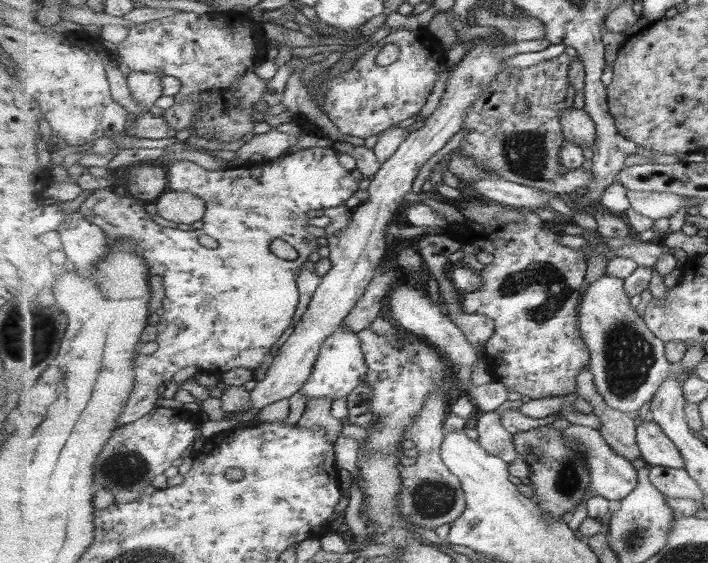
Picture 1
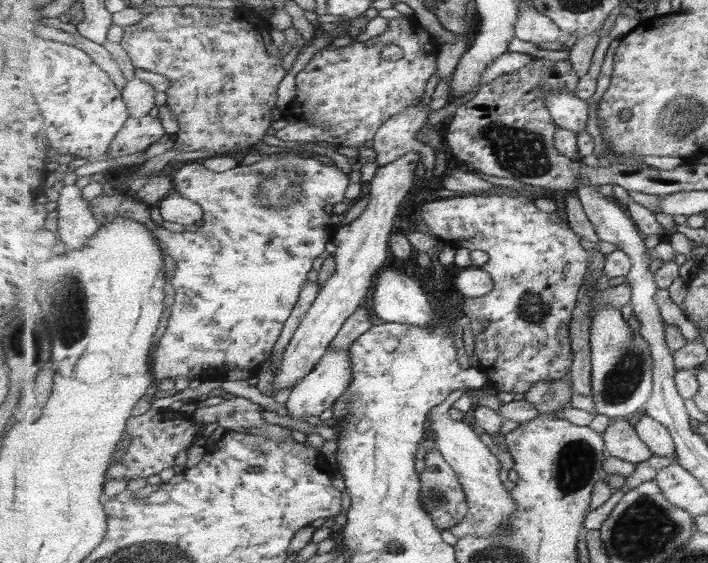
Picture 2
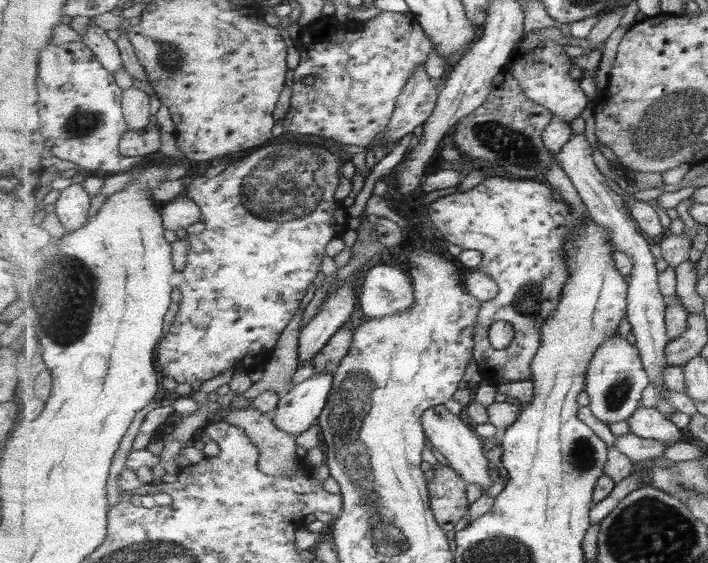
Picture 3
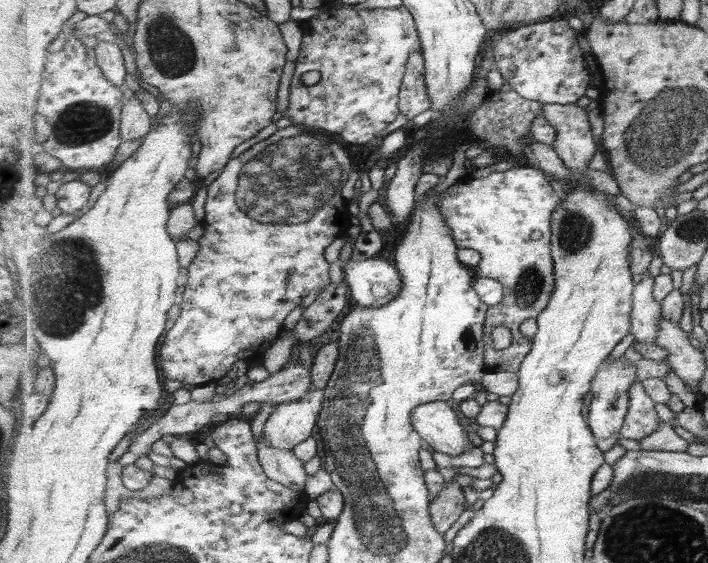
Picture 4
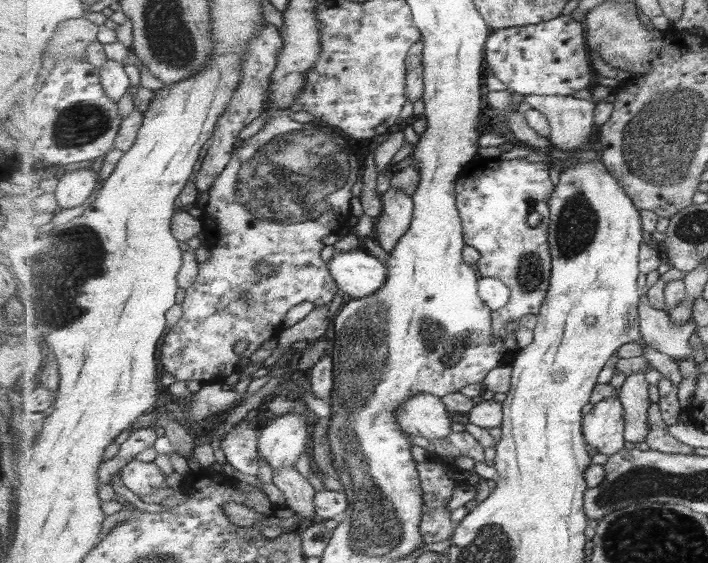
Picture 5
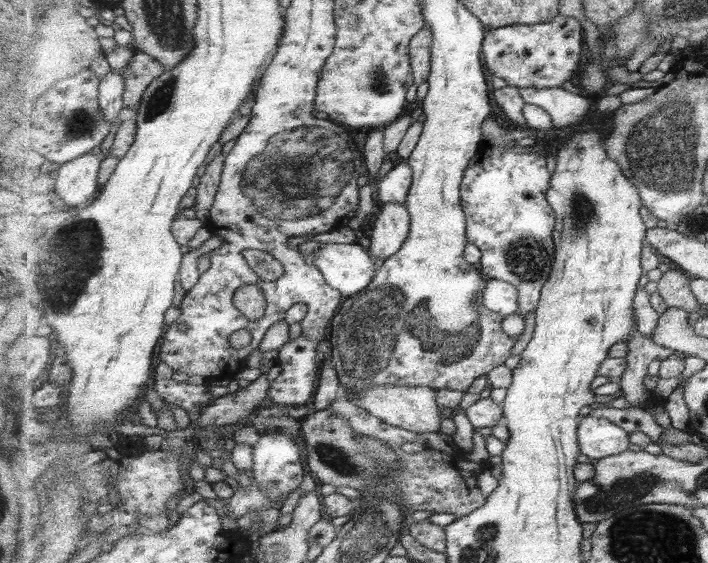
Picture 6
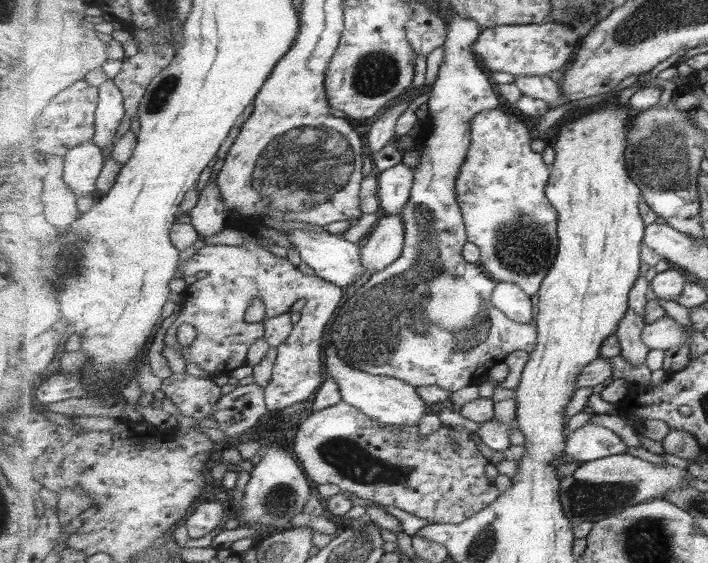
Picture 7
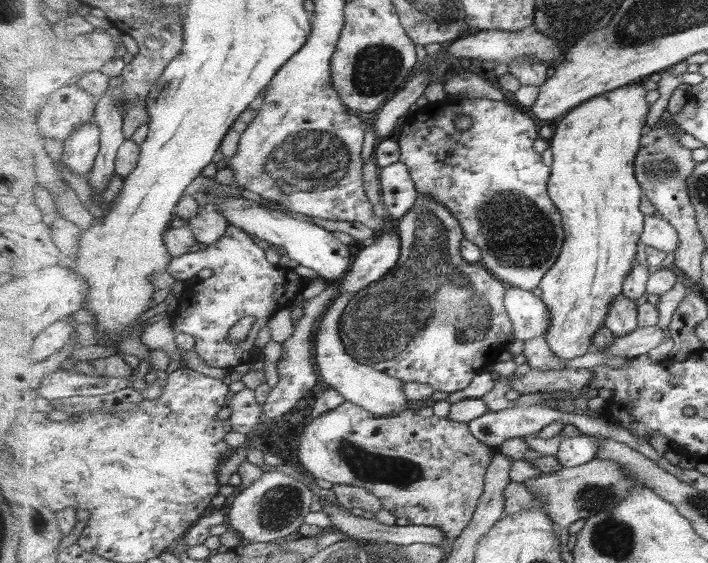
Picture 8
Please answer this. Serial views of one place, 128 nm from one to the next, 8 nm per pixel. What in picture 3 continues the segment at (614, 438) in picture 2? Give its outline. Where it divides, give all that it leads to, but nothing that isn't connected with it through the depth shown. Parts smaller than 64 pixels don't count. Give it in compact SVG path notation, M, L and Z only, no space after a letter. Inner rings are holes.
M627 434L615 438L614 447L627 456L631 461L653 460L663 457L665 451L672 444L665 444L659 440L651 440L639 437L635 434Z

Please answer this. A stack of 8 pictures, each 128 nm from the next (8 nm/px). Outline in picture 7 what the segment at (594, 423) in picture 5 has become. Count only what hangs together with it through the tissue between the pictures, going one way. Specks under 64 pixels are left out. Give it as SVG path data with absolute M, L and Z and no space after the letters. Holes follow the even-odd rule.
M587 423L569 433L565 453L578 463L588 463L607 456L624 454L627 448L629 447L623 439L609 428Z

